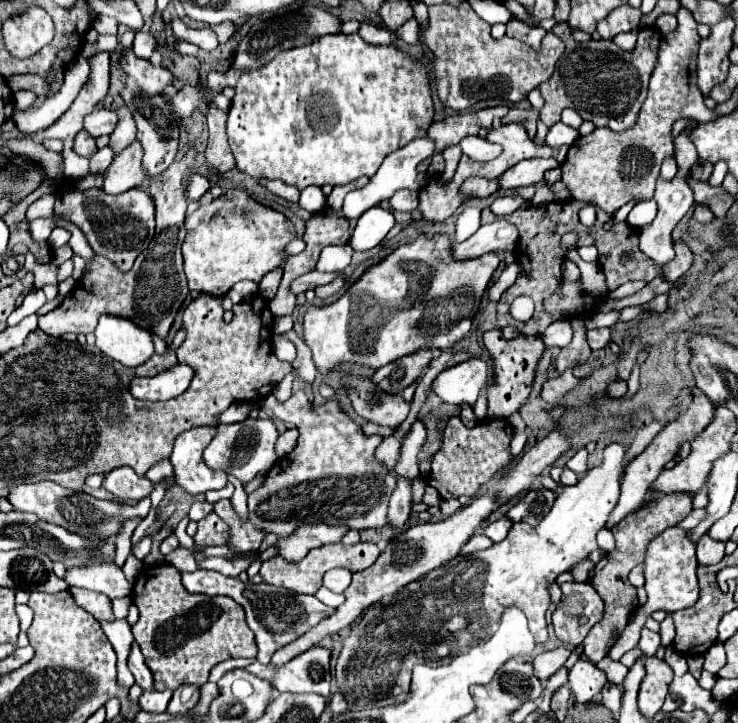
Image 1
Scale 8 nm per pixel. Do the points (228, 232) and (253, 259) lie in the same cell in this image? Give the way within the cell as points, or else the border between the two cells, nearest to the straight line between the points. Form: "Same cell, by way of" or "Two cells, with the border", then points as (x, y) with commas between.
Same cell, by way of (246, 242)

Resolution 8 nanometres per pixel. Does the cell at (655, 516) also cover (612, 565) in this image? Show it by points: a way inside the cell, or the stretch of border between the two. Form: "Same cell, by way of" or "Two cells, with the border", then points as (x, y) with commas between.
Same cell, by way of (643, 531), (626, 563)

